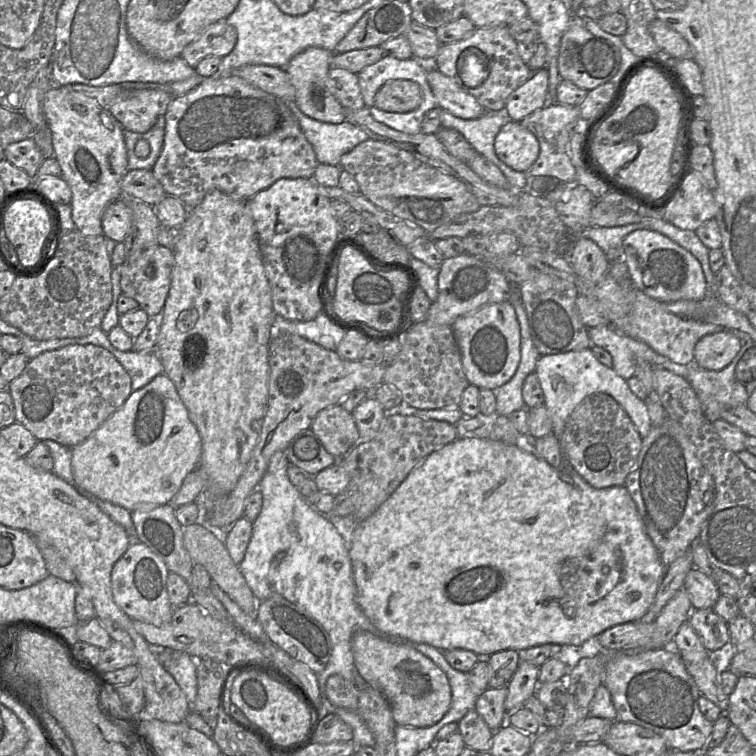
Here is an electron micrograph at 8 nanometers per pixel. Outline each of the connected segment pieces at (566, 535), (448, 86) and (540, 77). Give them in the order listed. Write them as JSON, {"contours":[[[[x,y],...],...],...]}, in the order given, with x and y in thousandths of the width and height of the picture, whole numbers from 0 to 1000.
{"contours":[[[[604,579],[562,604],[492,681],[472,693],[460,730],[472,799],[501,835],[566,852],[585,862],[614,858],[646,866],[717,852],[739,852],[754,861],[779,860],[800,833],[845,821],[856,811],[881,755],[825,642],[784,646],[746,607],[745,599],[743,618],[734,619],[706,599],[648,579]]],[[[566,89],[565,106],[578,139],[585,146],[615,159],[630,157],[643,148],[628,128],[615,122],[598,103],[577,90]]],[[[706,94],[697,108],[671,131],[668,147],[675,159],[689,161],[696,153],[725,136],[725,94]]]]}

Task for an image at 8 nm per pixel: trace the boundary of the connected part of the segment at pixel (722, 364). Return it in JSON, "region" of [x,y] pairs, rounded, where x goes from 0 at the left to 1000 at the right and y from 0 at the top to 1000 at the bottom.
{"region":[[[962,439],[933,443],[918,460],[919,481],[933,489],[952,491],[970,478],[981,455],[979,447]]]}

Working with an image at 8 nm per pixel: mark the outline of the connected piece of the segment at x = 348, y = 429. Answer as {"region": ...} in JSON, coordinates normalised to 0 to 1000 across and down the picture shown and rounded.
{"region":[[[448,534],[421,545],[410,566],[431,597],[443,606],[459,601],[476,583],[466,548]]]}

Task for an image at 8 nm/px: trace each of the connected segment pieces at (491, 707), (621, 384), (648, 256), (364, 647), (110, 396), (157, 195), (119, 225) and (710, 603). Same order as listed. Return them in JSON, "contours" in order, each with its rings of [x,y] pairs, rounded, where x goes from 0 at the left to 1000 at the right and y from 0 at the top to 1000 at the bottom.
{"contours":[[[[671,906],[659,910],[646,909],[631,922],[627,938],[651,967],[656,967],[669,955],[669,921]]],[[[782,460],[714,471],[709,480],[708,493],[720,521],[720,536],[730,557],[730,573],[738,582],[762,537],[786,520],[802,520],[810,524],[831,548],[849,581],[860,571],[862,562],[854,532],[833,516],[827,501],[810,487],[792,479]]],[[[858,303],[832,308],[823,321],[824,344],[841,378],[874,398],[926,397],[935,390],[935,373],[923,343],[882,312]]],[[[475,833],[466,843],[466,861],[475,892],[511,923],[524,958],[567,962],[582,954],[593,940],[598,918],[591,893],[549,857]]],[[[97,455],[54,467],[37,479],[30,492],[22,500],[12,505],[9,516],[13,519],[19,532],[21,558],[37,567],[50,583],[70,582],[91,593],[97,593],[115,581],[139,556],[164,534],[175,520],[173,500],[168,491],[142,462],[123,455]]],[[[197,224],[171,225],[160,238],[160,250],[164,258],[183,262],[198,272],[206,271],[221,258]]],[[[156,263],[144,270],[135,286],[136,311],[153,320],[164,320],[175,298],[175,276]]],[[[921,750],[909,758],[903,778],[918,806],[943,806],[954,787],[947,771]]]]}

